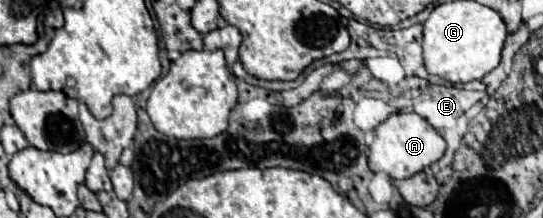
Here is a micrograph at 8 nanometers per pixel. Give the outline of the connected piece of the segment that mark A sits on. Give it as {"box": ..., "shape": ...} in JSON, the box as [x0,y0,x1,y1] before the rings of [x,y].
{"box":[368,113,446,179],"shape":[[[396,113],[380,123],[374,131],[374,143],[370,145],[368,165],[372,171],[384,171],[392,179],[408,179],[432,163],[442,159],[446,151],[444,137],[420,115],[416,113]]]}

